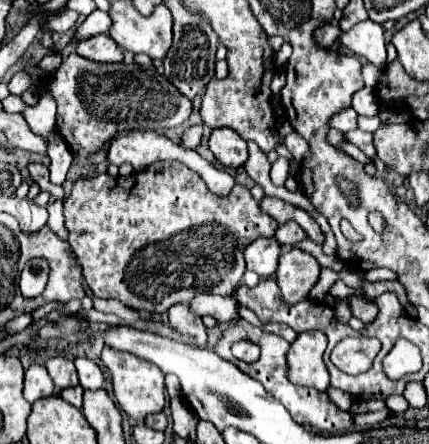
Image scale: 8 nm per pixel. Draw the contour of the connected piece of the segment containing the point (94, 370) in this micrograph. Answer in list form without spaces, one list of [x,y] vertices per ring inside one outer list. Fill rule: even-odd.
[[[80,357],[74,361],[76,365],[76,371],[78,371],[78,379],[80,379],[80,385],[84,389],[100,389],[102,387],[102,381],[104,381],[104,375],[102,375],[102,369],[92,361],[92,359],[86,359],[86,357]]]

